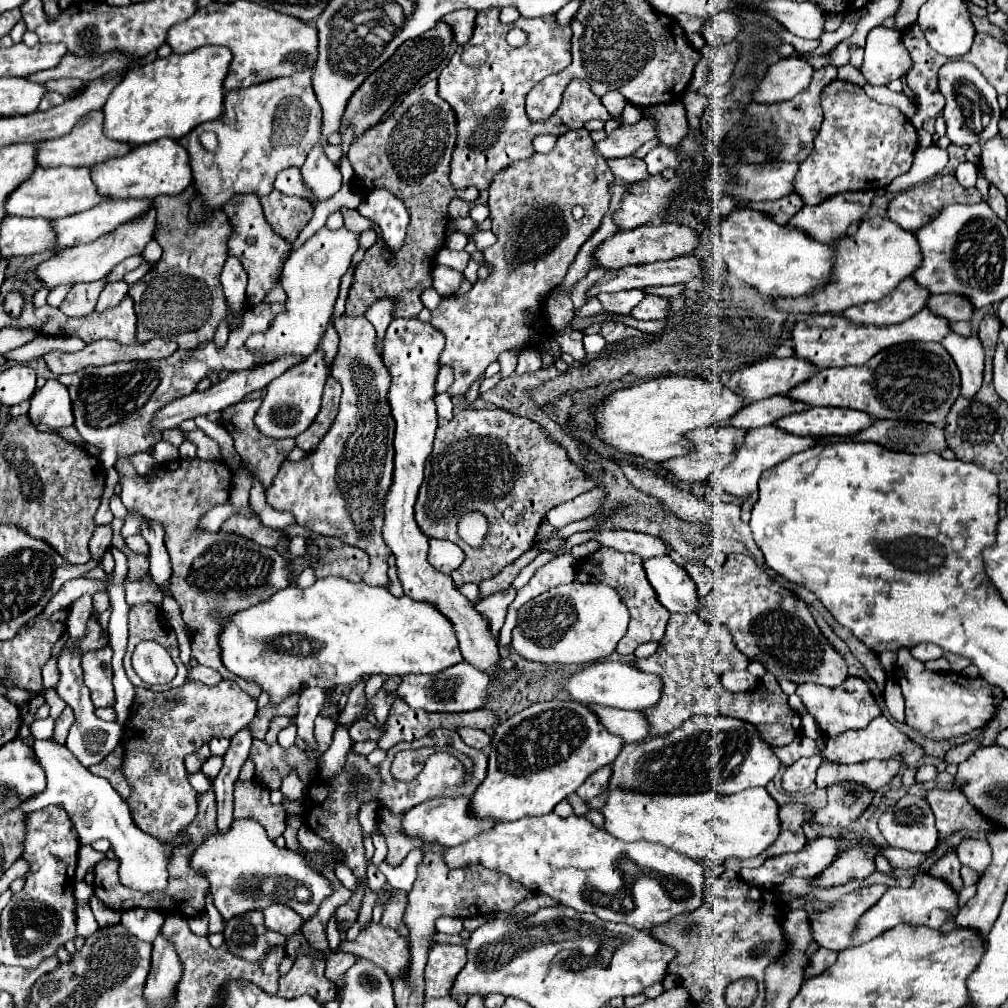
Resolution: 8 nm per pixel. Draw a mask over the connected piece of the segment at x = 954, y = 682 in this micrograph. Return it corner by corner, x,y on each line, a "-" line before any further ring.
908,650
898,652
896,682
906,700
906,724
934,742
980,730
994,718
996,708
1004,698
1004,692
1000,692
998,686
992,686
982,678
966,678
956,672
932,672
924,662
912,658

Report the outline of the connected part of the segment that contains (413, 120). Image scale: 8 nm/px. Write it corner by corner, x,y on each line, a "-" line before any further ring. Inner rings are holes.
432,80
432,82
428,82
428,84
424,84
424,86
420,86
420,88
416,88
416,90
412,90
400,104
396,104
376,126
372,126
372,130
366,130
360,138
356,138
356,142
350,146
350,150
348,150
348,160
350,160
350,164
352,164
352,168
354,168
354,176
356,176
356,180
354,180
354,186
360,190
360,194
368,194
368,190
376,190
376,188
386,188
386,190
392,190
392,194
398,194
398,198
402,200
402,202
406,202
406,206
408,206
408,214
410,214
410,224
408,224
408,230
406,230
406,238
404,238
404,246
400,248
400,250
390,250
386,244
384,244
384,240
382,238
378,238
376,240
376,244
372,246
372,248
368,248
366,250
366,254
364,254
364,260
356,266
356,274
354,274
354,284
352,284
352,288
350,288
350,294
348,294
348,300
346,300
346,312
344,314
348,314
348,316
364,316
364,312
366,312
366,308
372,304
372,300
376,300
376,298
382,298
382,296
392,296
392,298
396,298
398,302
396,302
396,310
394,310
394,318
416,318
416,314
424,308
422,306
422,302
420,302
420,294
422,294
422,290
426,290
426,288
430,288
432,286
432,268
434,268
434,256
436,256
436,250
442,246
440,242
446,238
446,226
448,226
448,204
450,204
450,200
456,196
456,190
454,190
454,186
450,184
450,180
448,180
448,174
450,174
450,158
452,158
452,150
454,150
454,142
456,142
456,116
454,116
454,112
452,112
452,108
450,108
450,104
448,102
444,102
440,96
438,96
438,82
436,80
-
384,250
390,250
392,252
392,260
388,262
386,258
384,258

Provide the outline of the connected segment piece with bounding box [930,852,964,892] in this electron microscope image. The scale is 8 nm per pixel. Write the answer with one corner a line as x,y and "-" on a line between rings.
948,852
944,858
940,858
938,862
934,862
932,868
930,868
930,874
934,878
940,878
940,880
952,884
952,888
956,892
960,892
962,886
964,886
962,878
960,878
960,862
958,862
956,852

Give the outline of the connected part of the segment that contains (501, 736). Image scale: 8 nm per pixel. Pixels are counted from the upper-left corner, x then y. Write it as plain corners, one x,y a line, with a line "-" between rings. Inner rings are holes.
554,698
550,702
538,702
526,710
510,716
502,722
492,736
492,750
488,762
488,776
482,786
470,798
470,814
492,822
512,822
524,816
544,816
554,810
570,792
596,772
600,766
612,764
622,748
622,738
610,734
598,720
598,716
584,704
574,700

